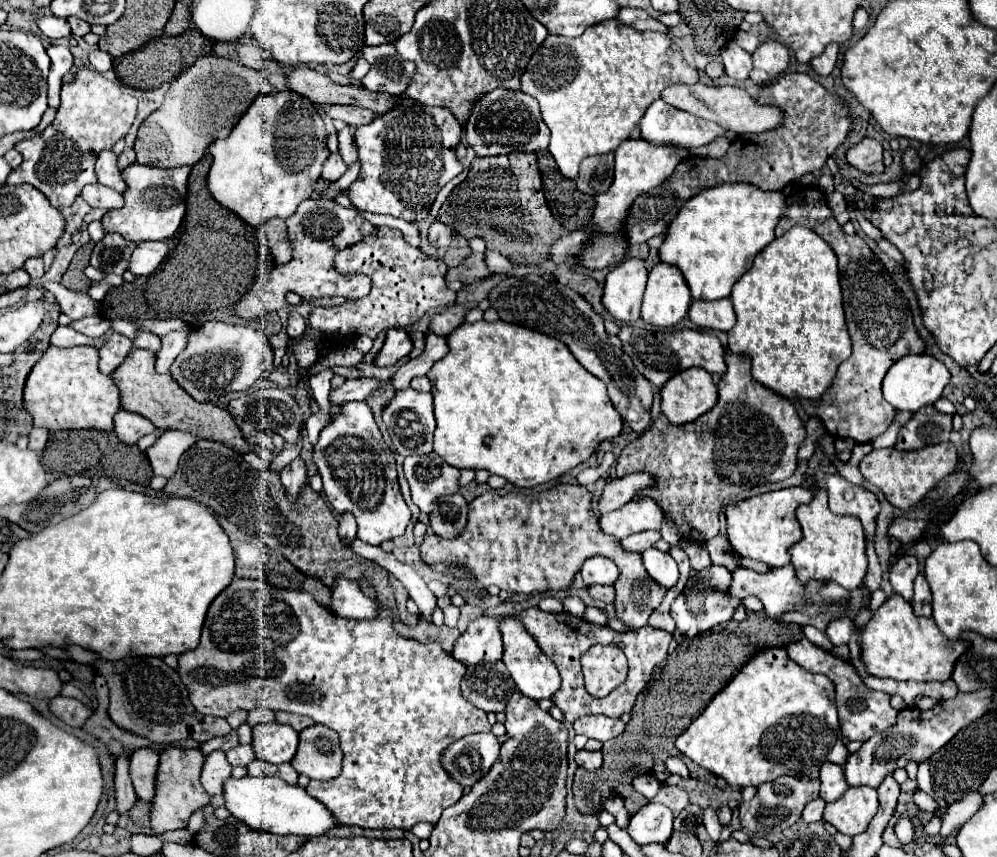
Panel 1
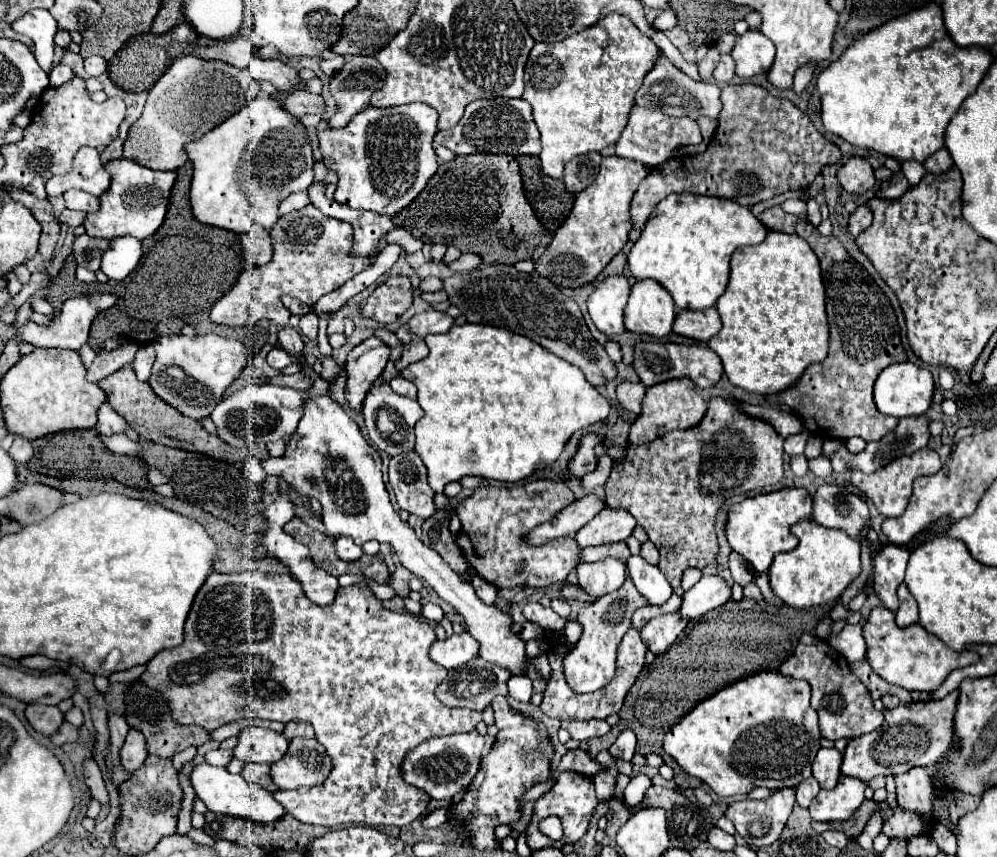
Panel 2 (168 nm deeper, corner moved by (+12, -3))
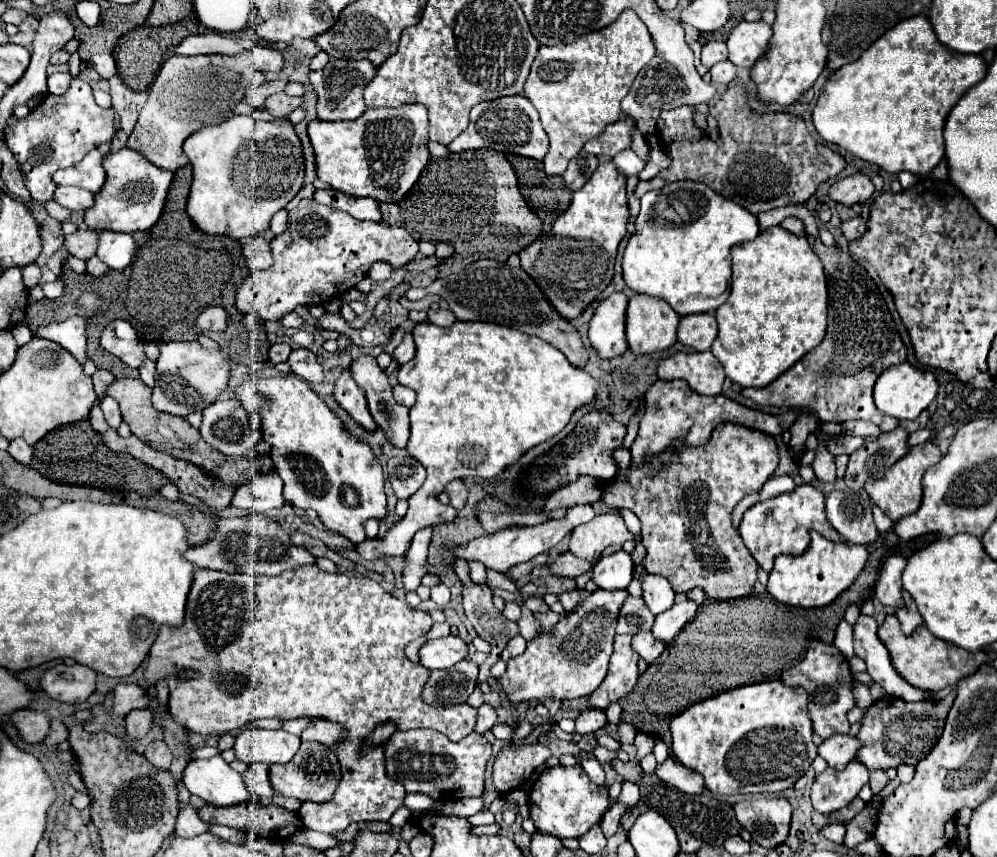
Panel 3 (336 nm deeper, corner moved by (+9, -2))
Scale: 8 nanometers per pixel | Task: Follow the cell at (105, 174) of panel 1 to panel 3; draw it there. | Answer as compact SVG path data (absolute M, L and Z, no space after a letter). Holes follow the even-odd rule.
M94 148L78 164L58 170L54 174L54 182L68 184L68 186L80 186L96 194L104 184L104 176L106 174L102 168L102 154Z

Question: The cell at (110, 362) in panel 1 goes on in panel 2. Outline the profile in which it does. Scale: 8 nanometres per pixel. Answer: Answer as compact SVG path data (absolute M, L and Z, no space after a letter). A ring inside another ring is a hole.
M125 343L123 347L117 347L113 351L101 351L97 353L95 361L91 363L91 367L87 369L87 379L91 383L97 383L101 381L103 377L115 373L117 369L125 367L125 365L131 365L133 359L135 359L135 353L137 353L139 345L135 343Z

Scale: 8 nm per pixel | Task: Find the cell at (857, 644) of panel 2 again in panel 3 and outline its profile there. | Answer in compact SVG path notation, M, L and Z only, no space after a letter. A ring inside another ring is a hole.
M860 614L854 626L854 652L866 662L868 674L886 690L888 696L912 702L930 698L930 692L910 686L898 672L894 672L890 652L878 638L878 622L874 620L874 616Z

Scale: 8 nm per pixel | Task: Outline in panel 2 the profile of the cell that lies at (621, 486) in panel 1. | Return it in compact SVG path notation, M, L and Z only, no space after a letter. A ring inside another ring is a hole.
M589 493L577 501L573 501L571 505L567 505L563 511L559 511L551 521L539 525L535 531L531 531L527 535L527 541L531 545L543 545L551 539L557 537L573 537L585 523L589 523L601 509L605 509L605 503L595 495Z

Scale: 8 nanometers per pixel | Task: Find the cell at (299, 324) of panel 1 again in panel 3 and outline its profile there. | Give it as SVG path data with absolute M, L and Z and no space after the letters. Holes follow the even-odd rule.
M296 348L290 352L288 356L288 364L292 366L292 372L300 378L304 378L306 382L312 384L322 384L324 380L324 372L322 366L316 360L316 354L308 348Z

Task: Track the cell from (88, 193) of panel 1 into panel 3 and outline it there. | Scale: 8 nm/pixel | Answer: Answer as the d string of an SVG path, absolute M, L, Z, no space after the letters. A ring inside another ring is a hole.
M58 186L54 200L68 210L88 210L94 204L94 194L76 186Z

